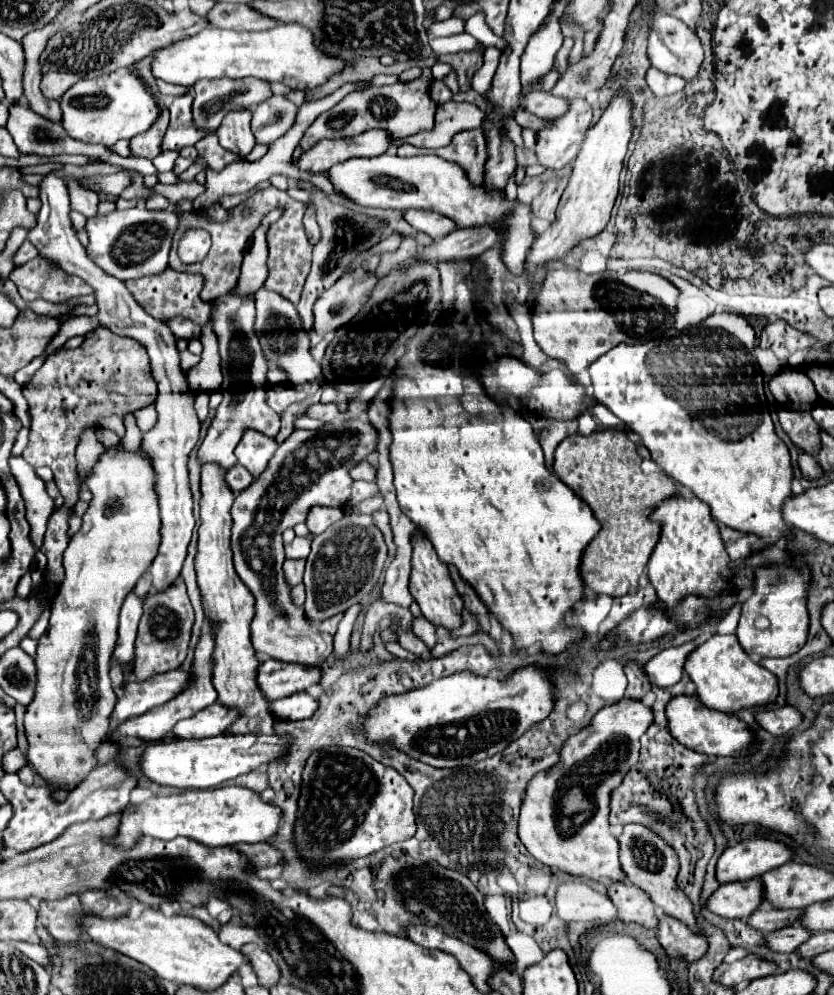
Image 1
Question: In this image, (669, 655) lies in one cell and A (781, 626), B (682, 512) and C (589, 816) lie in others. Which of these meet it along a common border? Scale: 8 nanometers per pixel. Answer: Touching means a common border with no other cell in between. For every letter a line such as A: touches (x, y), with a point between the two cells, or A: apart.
A: apart
B: apart
C: touches (646, 675)

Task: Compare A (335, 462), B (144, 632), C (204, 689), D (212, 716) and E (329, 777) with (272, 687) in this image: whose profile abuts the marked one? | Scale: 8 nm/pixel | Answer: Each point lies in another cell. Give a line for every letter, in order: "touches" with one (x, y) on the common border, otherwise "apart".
A: touches (293, 663)
B: apart
C: apart
D: apart
E: apart

